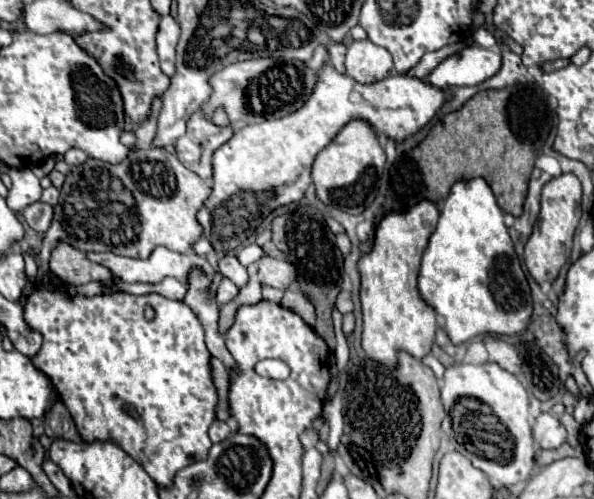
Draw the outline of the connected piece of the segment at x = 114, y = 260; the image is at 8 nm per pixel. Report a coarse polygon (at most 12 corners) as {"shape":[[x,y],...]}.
{"shape":[[156,247],[146,261],[112,253],[86,253],[126,283],[186,283],[194,267],[214,273],[196,253]]}

